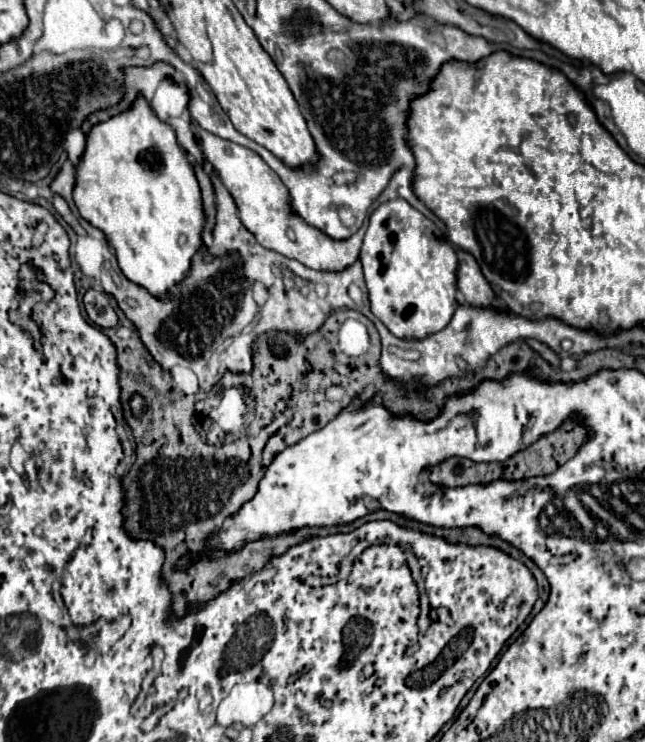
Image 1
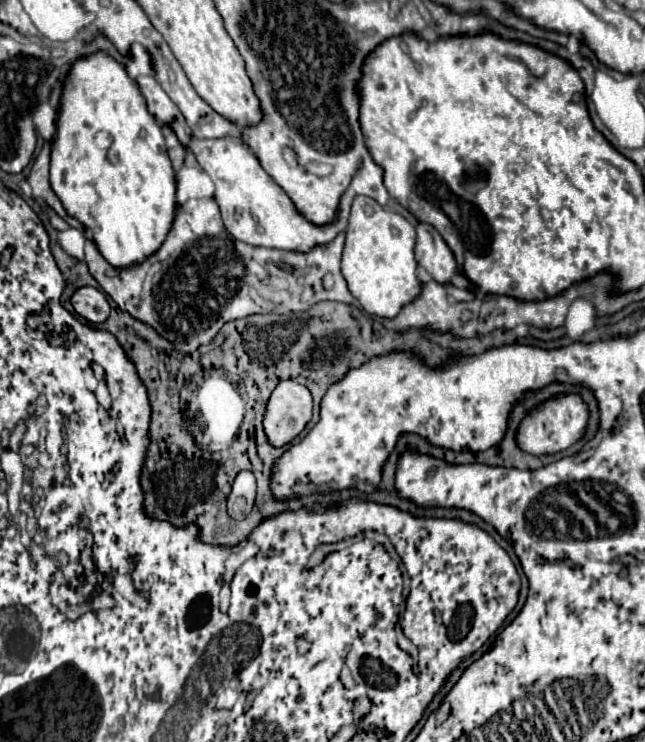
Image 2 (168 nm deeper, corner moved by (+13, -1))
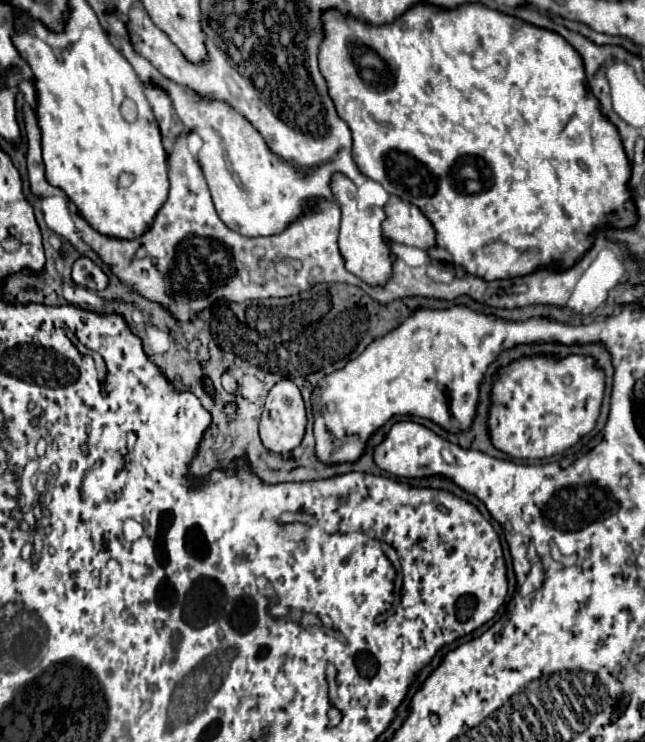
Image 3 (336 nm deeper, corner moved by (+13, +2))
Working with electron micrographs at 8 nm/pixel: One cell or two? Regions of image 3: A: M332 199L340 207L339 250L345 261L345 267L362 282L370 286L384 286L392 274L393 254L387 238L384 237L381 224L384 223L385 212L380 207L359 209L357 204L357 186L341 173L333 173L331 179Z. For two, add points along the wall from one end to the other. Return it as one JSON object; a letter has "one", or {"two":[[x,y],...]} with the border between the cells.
{"A":"one"}

